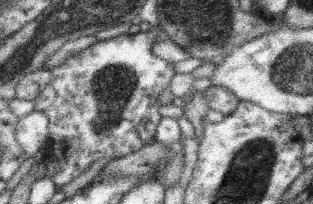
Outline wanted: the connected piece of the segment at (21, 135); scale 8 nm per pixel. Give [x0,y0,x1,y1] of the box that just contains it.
[17,110,48,157]

